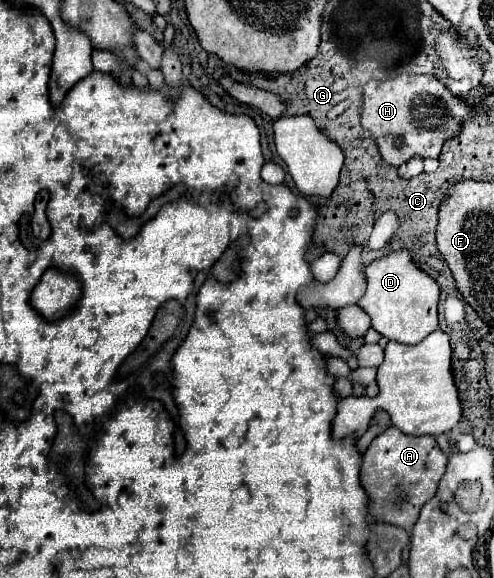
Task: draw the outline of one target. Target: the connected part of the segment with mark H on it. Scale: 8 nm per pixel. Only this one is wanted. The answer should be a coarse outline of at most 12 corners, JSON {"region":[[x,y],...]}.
{"region":[[435,76],[367,82],[383,160],[439,158],[477,114]]}

